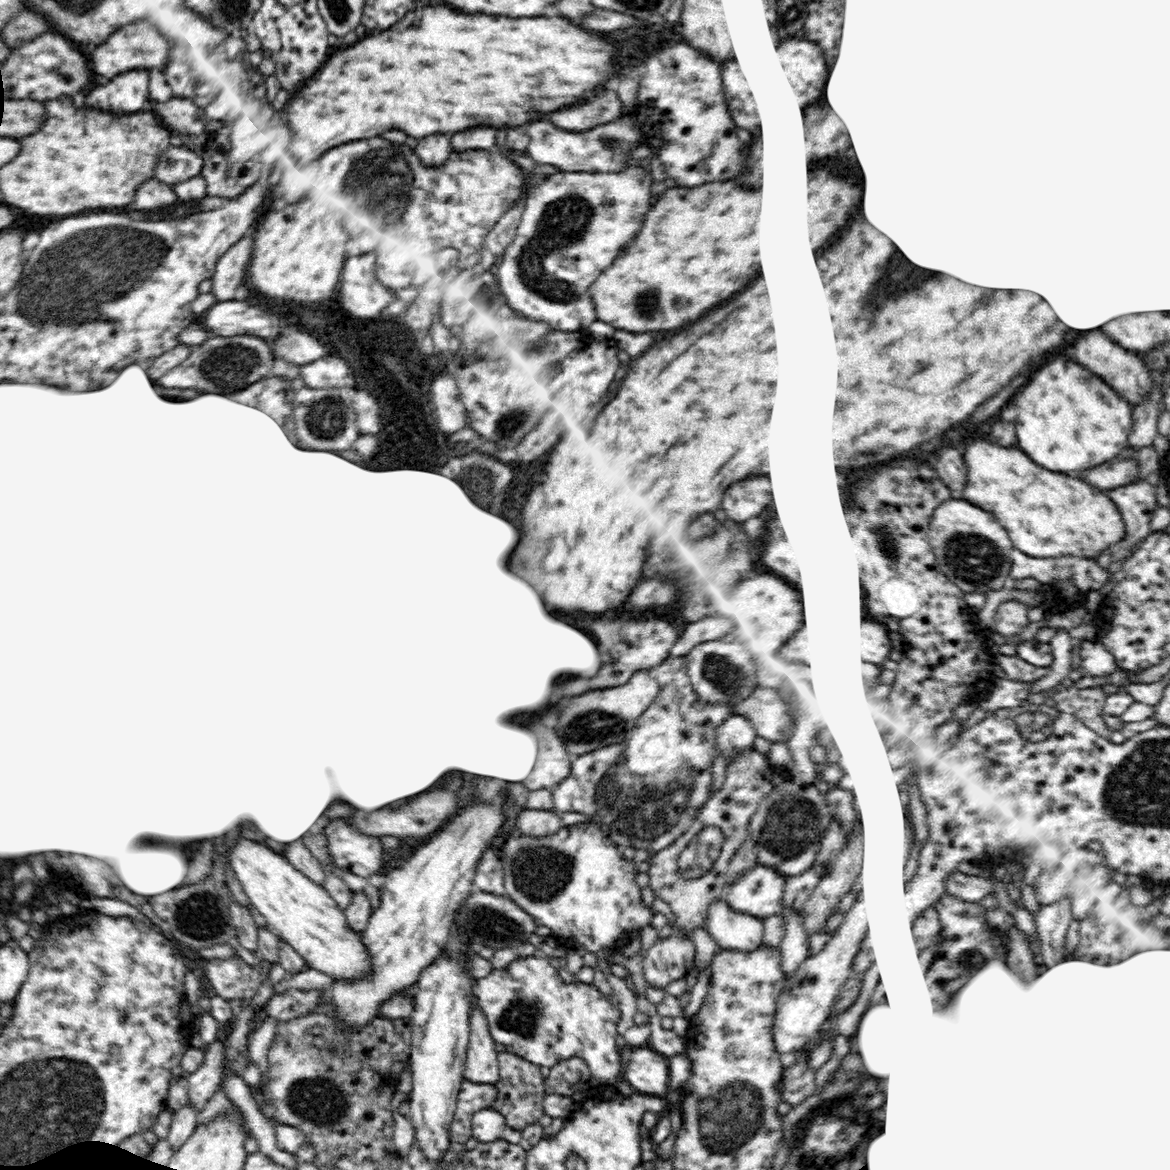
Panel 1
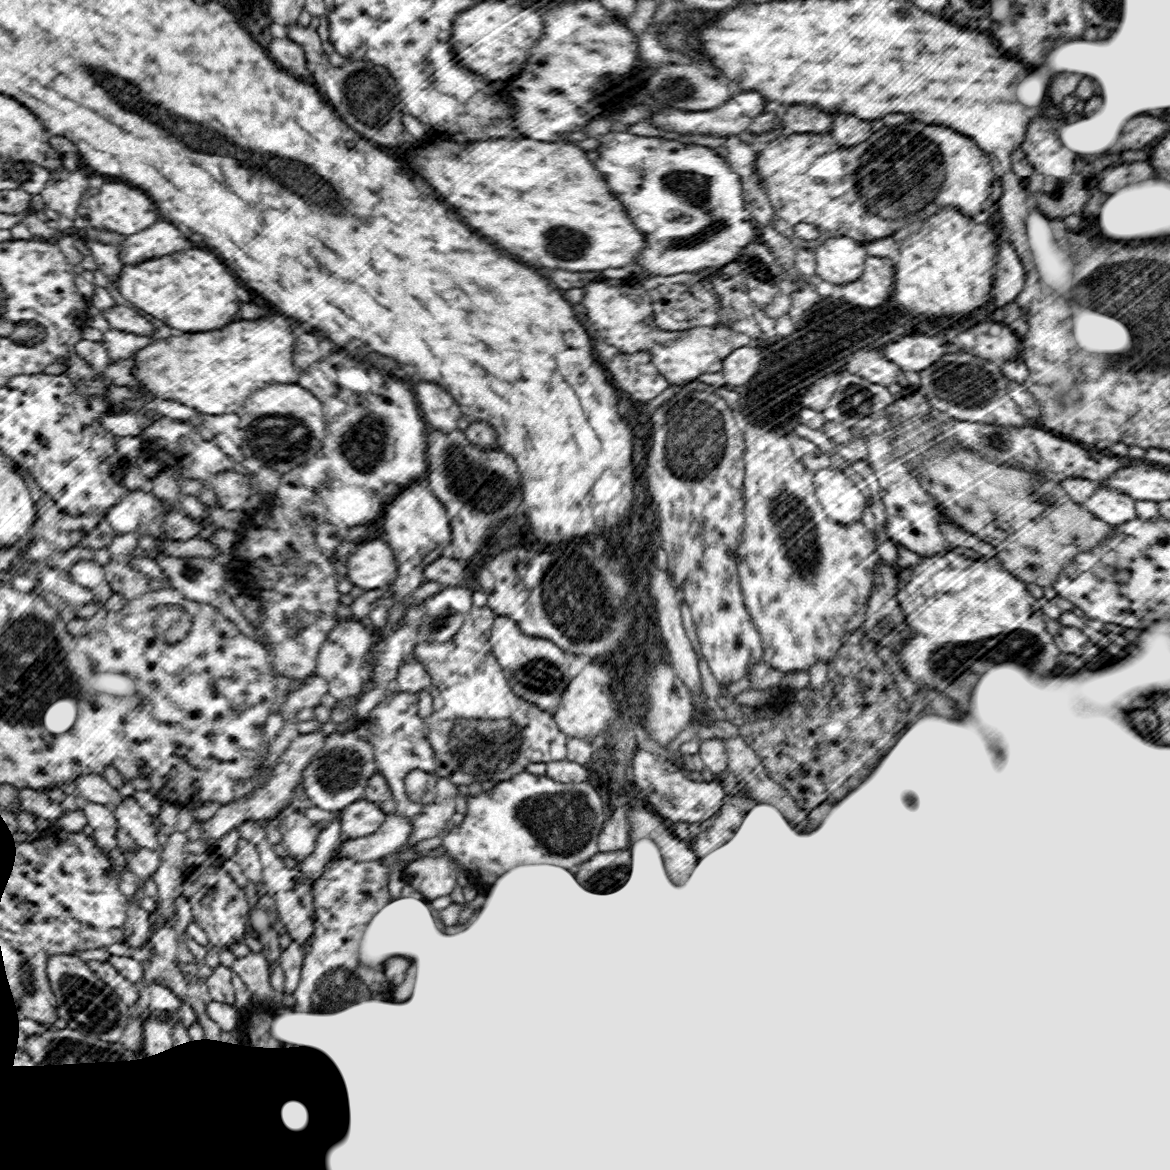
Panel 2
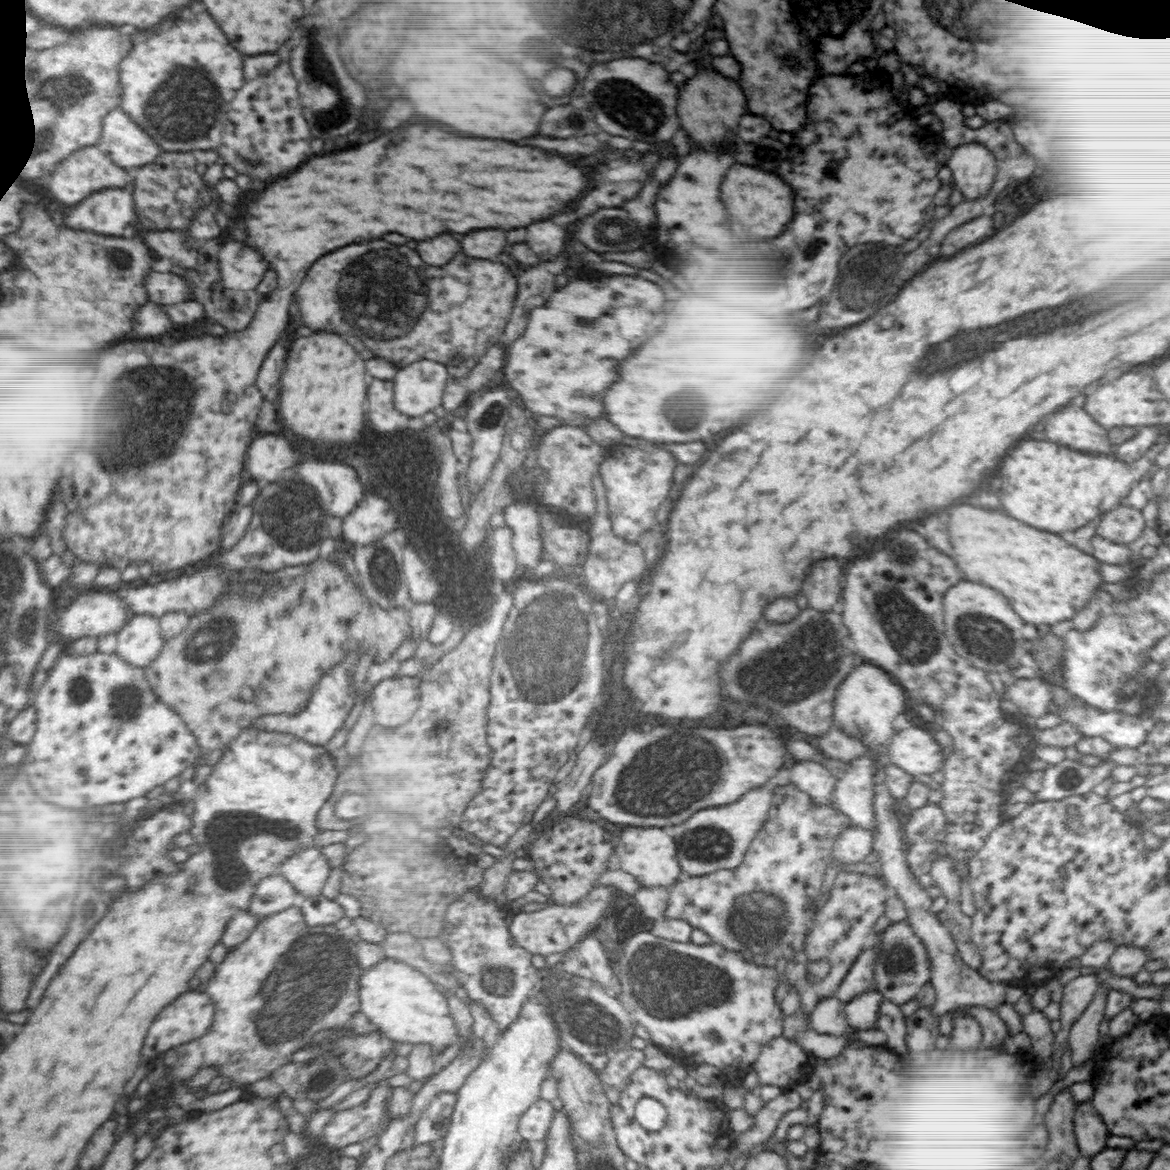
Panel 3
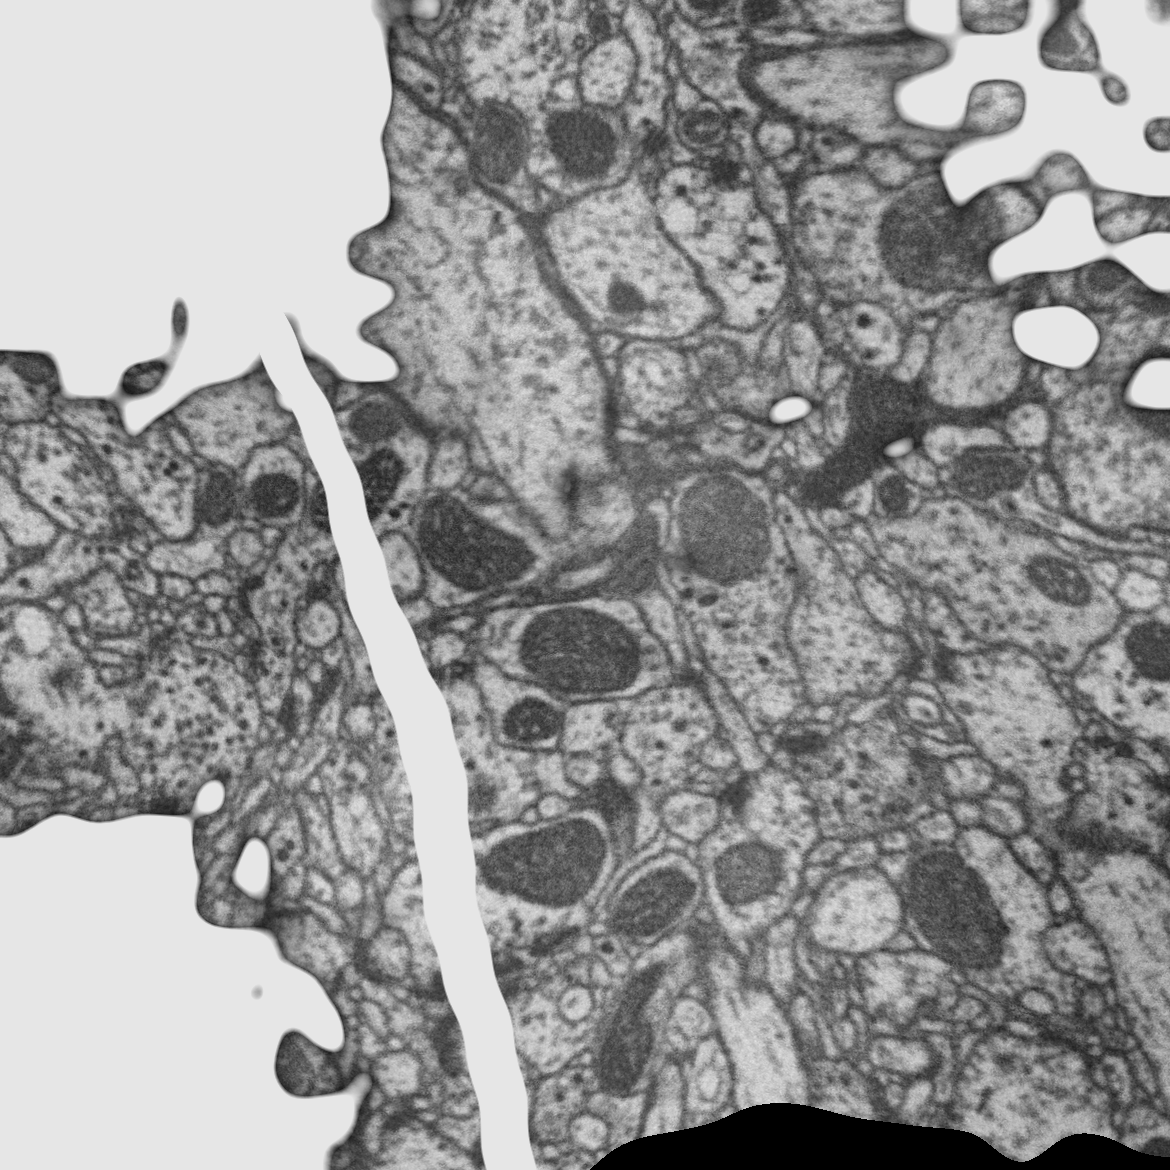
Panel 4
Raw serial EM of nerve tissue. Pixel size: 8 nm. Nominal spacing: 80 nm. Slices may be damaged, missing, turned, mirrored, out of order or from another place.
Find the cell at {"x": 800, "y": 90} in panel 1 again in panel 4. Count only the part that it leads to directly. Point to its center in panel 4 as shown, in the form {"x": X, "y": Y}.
{"x": 609, "y": 73}

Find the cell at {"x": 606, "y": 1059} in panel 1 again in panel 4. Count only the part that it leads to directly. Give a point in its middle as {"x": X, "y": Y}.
{"x": 533, "y": 1022}

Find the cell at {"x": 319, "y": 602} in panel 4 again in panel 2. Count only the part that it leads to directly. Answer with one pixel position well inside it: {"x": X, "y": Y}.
{"x": 374, "y": 567}

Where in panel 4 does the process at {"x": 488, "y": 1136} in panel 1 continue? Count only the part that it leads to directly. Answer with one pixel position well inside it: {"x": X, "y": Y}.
{"x": 589, "y": 1133}

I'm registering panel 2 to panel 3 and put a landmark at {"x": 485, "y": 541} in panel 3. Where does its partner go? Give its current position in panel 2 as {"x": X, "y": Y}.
{"x": 757, "y": 359}

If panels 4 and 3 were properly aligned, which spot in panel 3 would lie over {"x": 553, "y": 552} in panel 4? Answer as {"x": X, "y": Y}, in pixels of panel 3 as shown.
{"x": 706, "y": 667}

